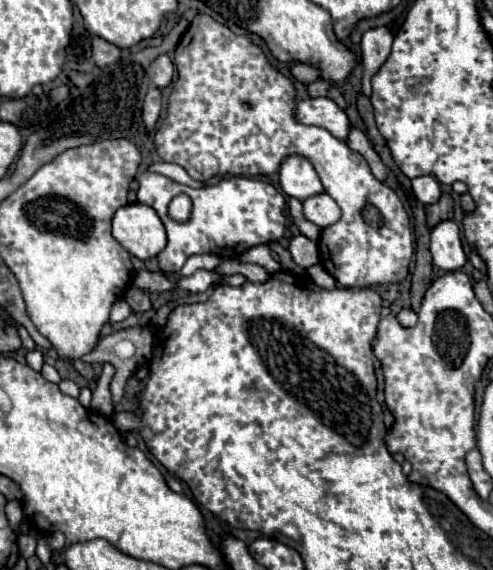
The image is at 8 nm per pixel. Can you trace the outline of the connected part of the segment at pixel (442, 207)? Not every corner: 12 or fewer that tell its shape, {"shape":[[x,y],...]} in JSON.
{"shape":[[442,194],[436,204],[426,206],[428,226],[452,218],[452,198]]}

